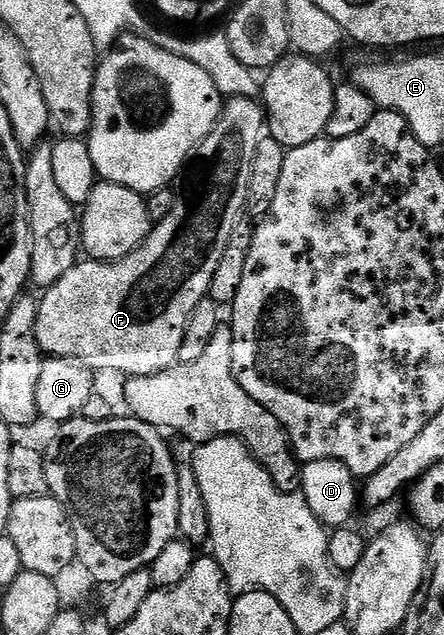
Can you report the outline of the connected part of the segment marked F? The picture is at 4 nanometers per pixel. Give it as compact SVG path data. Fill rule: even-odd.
M229 98L220 107L220 115L206 140L196 147L196 153L188 159L188 162L180 169L180 177L174 183L174 197L169 206L166 216L162 221L155 223L148 233L148 239L143 246L139 246L134 252L130 252L125 258L116 262L97 262L95 260L80 260L76 265L62 276L62 280L55 282L53 286L43 291L44 299L39 299L36 307L36 339L41 351L53 358L76 358L92 367L93 371L117 370L123 376L134 374L157 374L160 370L166 370L179 359L182 340L186 334L188 321L202 299L208 297L210 280L214 280L214 272L222 260L222 252L226 252L226 244L234 232L236 223L241 221L242 211L245 209L246 184L250 180L250 160L254 160L254 148L258 140L266 134L266 115L264 107L253 98Z

